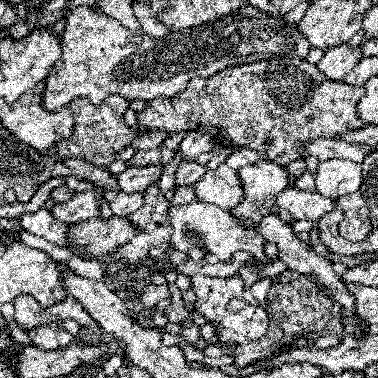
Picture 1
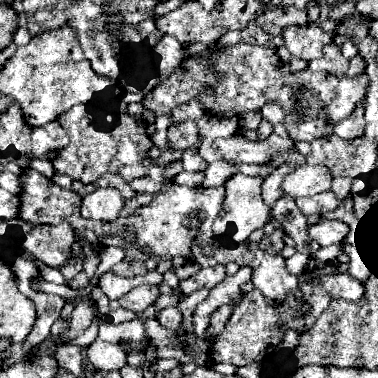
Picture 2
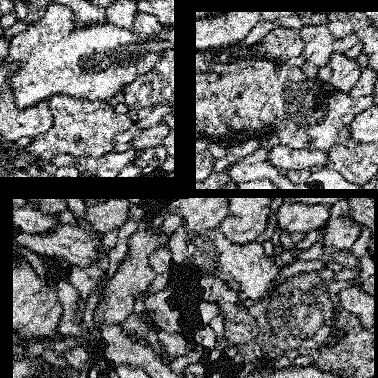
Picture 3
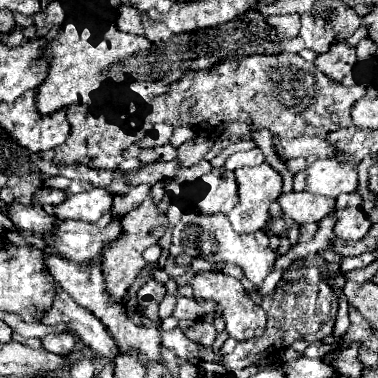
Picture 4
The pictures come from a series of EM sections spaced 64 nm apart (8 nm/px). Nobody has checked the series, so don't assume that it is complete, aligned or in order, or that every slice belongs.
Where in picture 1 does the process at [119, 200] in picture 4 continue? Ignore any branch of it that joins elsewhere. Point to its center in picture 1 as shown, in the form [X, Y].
[122, 204]

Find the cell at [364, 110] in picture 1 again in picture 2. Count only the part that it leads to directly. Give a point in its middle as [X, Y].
[354, 127]

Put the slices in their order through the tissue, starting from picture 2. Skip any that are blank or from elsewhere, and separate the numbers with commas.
2, 3, 4, 1

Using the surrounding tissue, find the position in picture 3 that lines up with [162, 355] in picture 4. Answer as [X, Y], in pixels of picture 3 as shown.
[174, 364]

